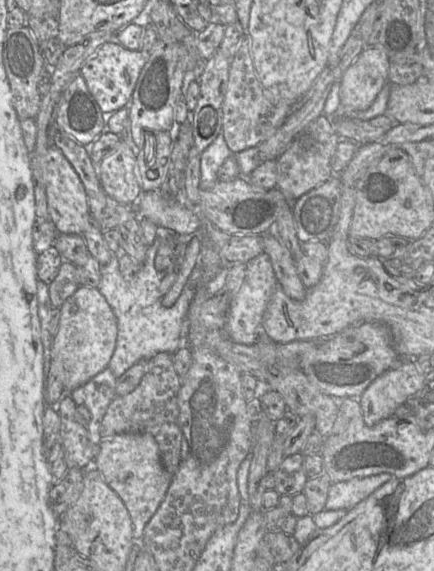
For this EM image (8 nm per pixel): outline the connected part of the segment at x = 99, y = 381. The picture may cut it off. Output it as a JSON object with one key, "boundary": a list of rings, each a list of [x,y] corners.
{"boundary":[[[107,367],[87,383],[69,393],[77,406],[83,405],[89,410],[91,418],[86,428],[90,440],[95,445],[102,440],[100,426],[110,403],[116,396],[116,383],[117,378]]]}

